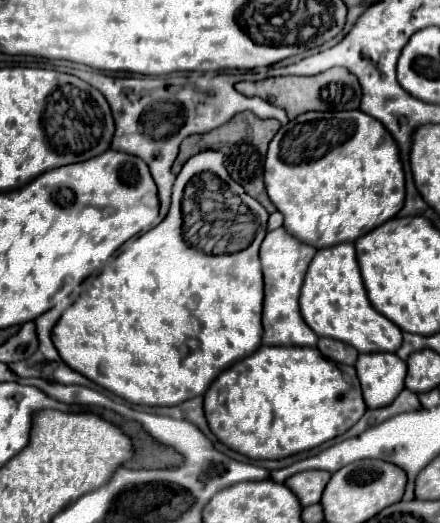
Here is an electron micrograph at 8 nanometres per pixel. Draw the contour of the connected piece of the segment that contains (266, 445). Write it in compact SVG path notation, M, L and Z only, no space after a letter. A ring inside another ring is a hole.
M260 346L252 356L224 370L204 394L204 412L214 436L230 450L252 460L280 460L316 448L352 428L364 410L356 370L330 362L316 348L300 346Z

